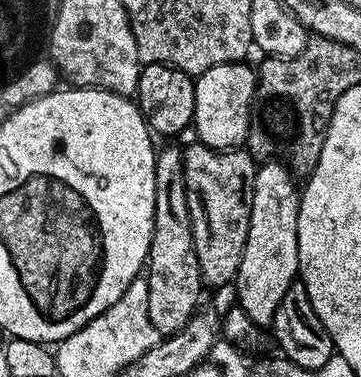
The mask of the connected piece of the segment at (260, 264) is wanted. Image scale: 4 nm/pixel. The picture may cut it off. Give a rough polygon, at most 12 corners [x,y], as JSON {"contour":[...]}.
{"contour":[[280,160],[254,176],[238,306],[271,327],[297,281],[301,187]]}

